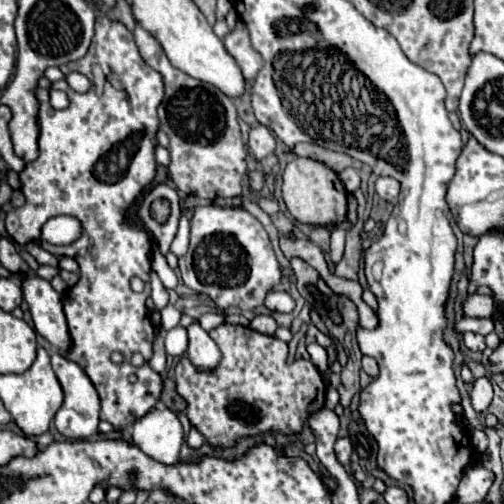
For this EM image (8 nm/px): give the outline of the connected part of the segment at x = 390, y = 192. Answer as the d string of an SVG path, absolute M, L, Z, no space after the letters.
M380 176L376 180L376 192L380 194L382 200L394 202L398 198L398 192L400 192L400 182L396 178L390 178L390 176Z

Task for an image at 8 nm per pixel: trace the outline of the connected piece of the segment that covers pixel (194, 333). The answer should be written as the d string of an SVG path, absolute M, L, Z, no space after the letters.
M192 324L186 330L188 330L188 342L190 342L186 352L188 360L198 372L212 372L220 364L220 358L222 358L220 348L208 336L208 332L200 328L200 324Z

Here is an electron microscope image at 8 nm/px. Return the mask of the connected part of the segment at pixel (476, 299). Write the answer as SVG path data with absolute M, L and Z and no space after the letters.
M470 294L464 302L464 314L472 318L490 318L492 316L492 298Z

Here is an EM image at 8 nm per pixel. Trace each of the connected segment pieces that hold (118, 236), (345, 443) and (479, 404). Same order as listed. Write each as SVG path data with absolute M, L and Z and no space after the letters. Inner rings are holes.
M108 16L96 18L96 34L88 54L76 62L66 62L60 70L62 74L80 72L90 76L94 62L98 62L104 72L114 70L126 84L128 100L124 92L112 88L108 82L104 94L96 96L94 92L80 94L72 90L66 78L62 78L52 82L52 88L64 90L70 98L70 106L66 110L54 110L48 102L48 90L36 90L40 104L40 156L20 172L26 204L6 212L6 230L20 246L36 240L44 250L66 256L66 246L52 246L46 240L38 240L42 224L58 214L76 216L82 222L82 238L68 246L70 258L78 262L80 276L78 282L66 290L64 298L64 316L72 340L64 356L74 360L98 390L102 402L100 420L124 428L150 412L162 390L162 378L148 364L142 368L130 364L134 352L140 352L146 360L152 358L154 326L144 302L150 296L153 243L148 231L126 222L126 214L156 176L154 148L160 127L157 108L164 98L164 82L160 72L142 60L132 32L122 22ZM132 276L140 276L146 282L144 292L136 294L130 290ZM112 352L120 352L124 362L114 364L110 358Z
M340 438L340 440L336 440L334 452L336 452L338 462L346 466L346 464L350 462L350 454L352 454L352 442L350 442L350 438Z
M490 376L476 380L474 388L472 388L472 406L476 412L482 412L490 406L492 402L492 384L490 384Z

